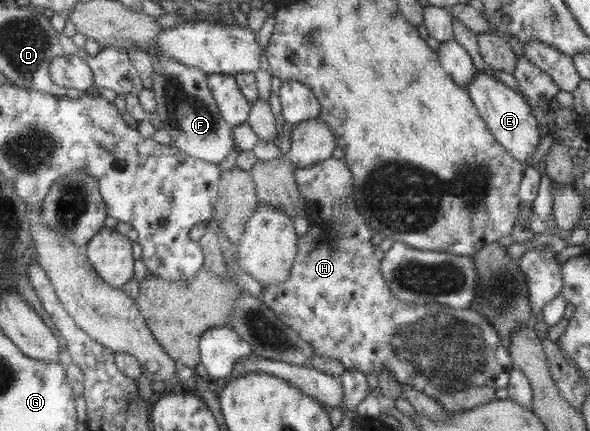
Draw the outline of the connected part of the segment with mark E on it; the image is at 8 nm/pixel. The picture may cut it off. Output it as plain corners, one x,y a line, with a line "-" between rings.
478,71
465,86
465,89
474,102
479,117
484,121
484,125
496,139
496,142
500,143
500,146
505,148
512,155
512,158
519,160
522,164
528,157
534,159
536,156
534,149
540,140
541,125
532,116
523,97
516,90
512,90
507,79
497,80
483,71

